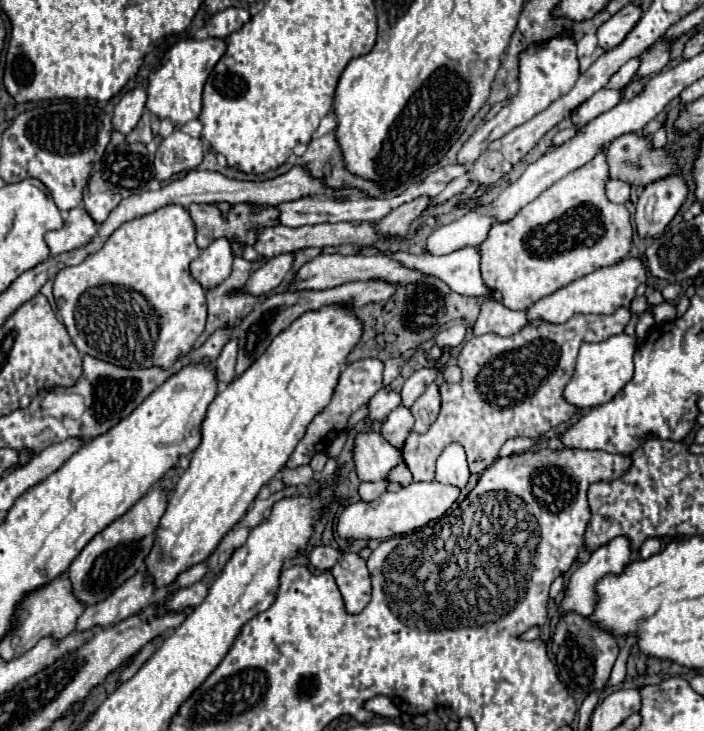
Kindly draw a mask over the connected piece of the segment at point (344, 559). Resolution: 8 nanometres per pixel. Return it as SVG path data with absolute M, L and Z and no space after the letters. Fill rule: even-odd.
M351 550L343 552L331 572L345 598L347 612L359 614L371 600L371 578L365 558Z

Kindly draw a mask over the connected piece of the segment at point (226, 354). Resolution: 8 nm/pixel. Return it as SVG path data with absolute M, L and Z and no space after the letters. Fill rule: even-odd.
M231 336L231 340L223 346L223 352L213 362L217 378L229 384L235 378L235 360L237 360L237 336Z

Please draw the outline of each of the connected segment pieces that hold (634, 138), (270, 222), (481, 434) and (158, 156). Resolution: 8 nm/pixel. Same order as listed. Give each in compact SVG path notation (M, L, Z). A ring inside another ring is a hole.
M625 134L613 140L607 150L607 162L609 176L623 178L631 186L645 186L679 172L679 166L663 148L651 150L651 144L639 134Z
M191 204L189 214L197 228L197 246L207 248L217 238L227 238L235 256L243 254L243 246L253 246L257 240L257 228L261 226L277 226L279 224L279 210L277 206L253 206L253 204L235 204L231 206L229 214L223 216L221 210L213 204Z
M619 308L615 314L575 314L565 324L543 322L539 326L527 324L521 332L501 338L497 334L483 334L471 338L457 364L463 370L459 384L443 384L441 412L435 424L425 434L411 432L409 444L403 446L403 460L409 466L415 482L435 480L435 460L447 444L461 444L467 454L471 474L481 474L495 462L499 448L515 436L537 438L551 428L571 420L579 408L567 404L563 388L573 376L575 360L581 344L603 342L609 336L621 334L631 314Z
M175 128L171 136L163 138L153 160L154 177L161 182L171 180L179 172L195 170L203 160L201 138L189 136Z

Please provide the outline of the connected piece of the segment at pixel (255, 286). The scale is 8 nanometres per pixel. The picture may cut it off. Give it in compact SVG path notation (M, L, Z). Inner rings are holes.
M287 252L287 254L279 254L279 256L269 258L263 266L259 266L249 276L249 282L247 282L245 290L251 292L251 294L255 294L255 296L261 296L261 294L271 292L291 272L293 260L295 260L295 252Z

